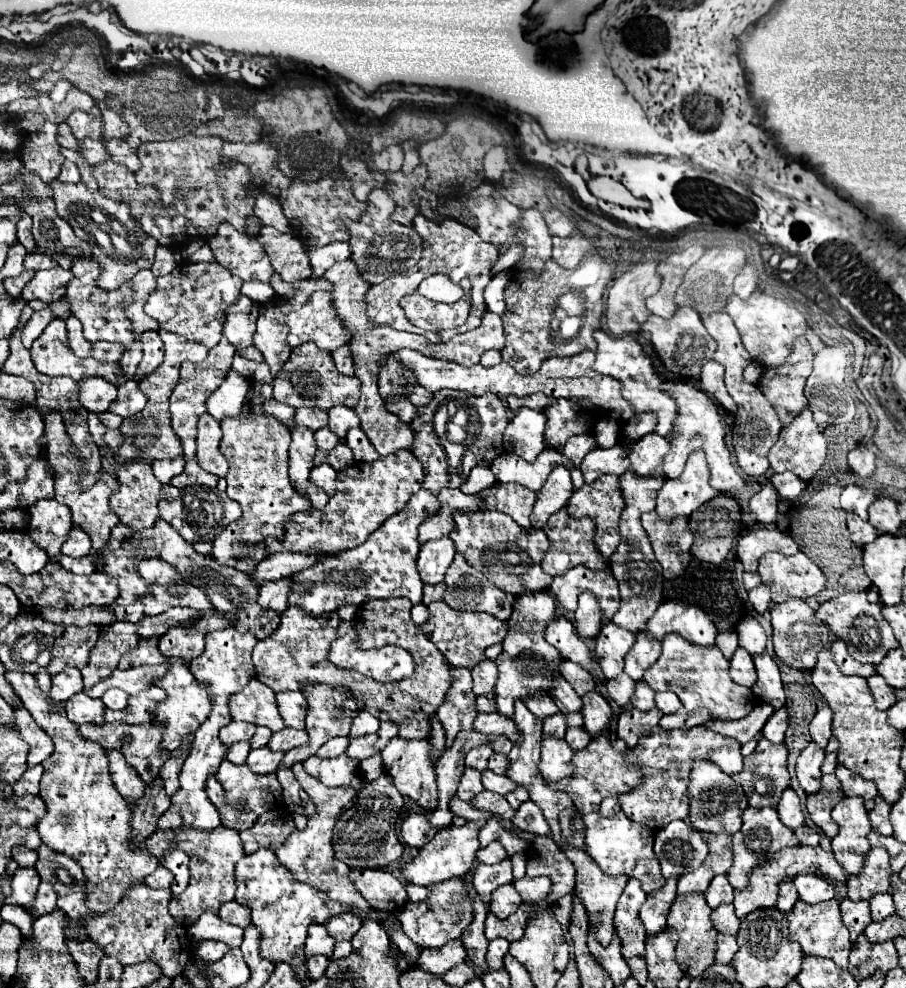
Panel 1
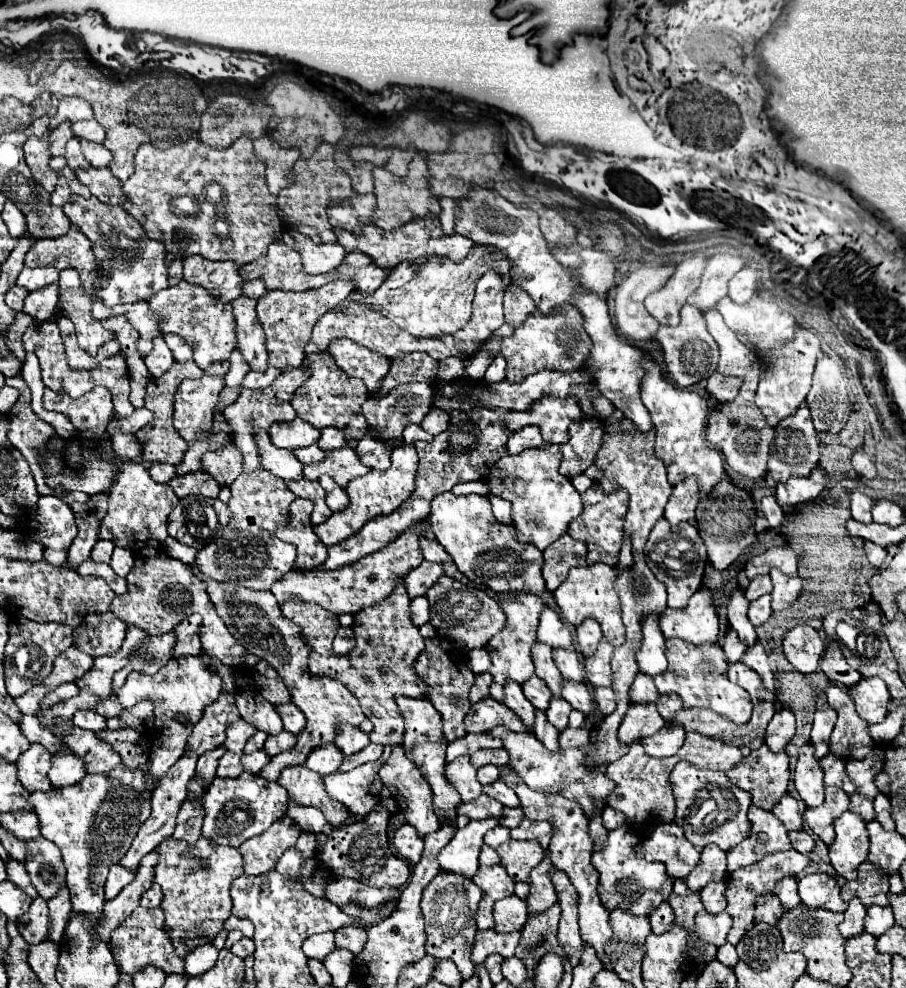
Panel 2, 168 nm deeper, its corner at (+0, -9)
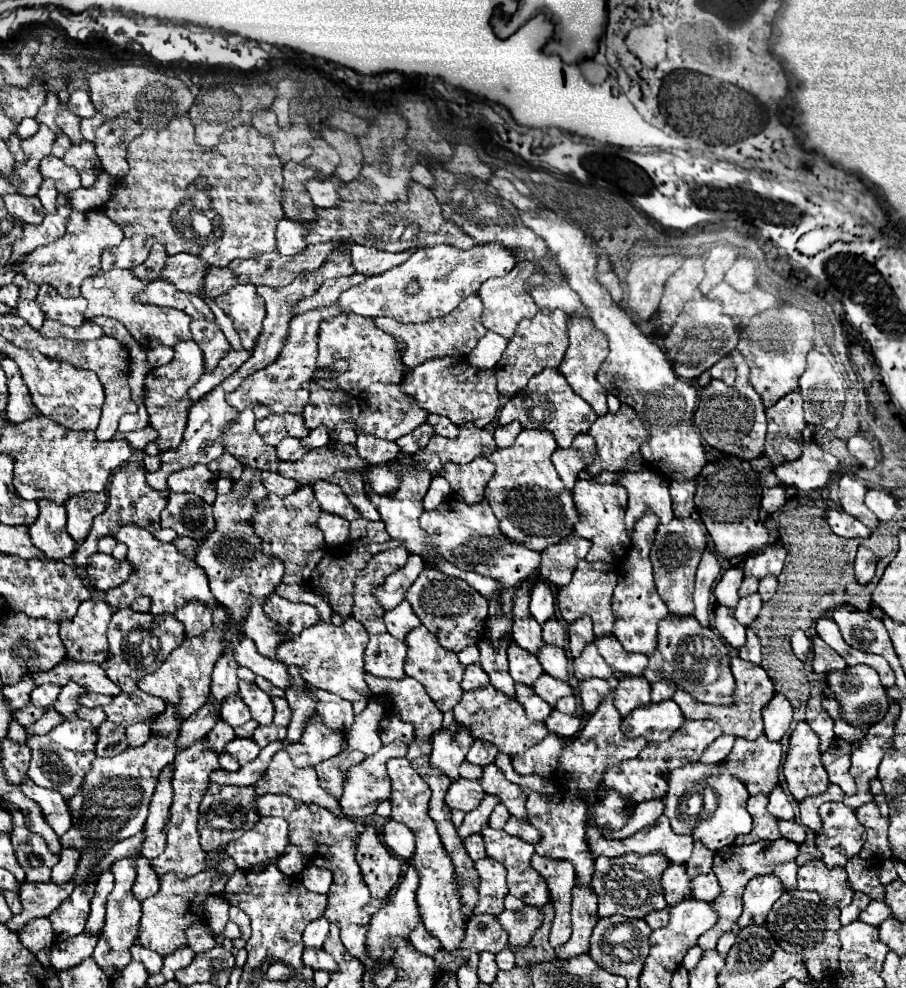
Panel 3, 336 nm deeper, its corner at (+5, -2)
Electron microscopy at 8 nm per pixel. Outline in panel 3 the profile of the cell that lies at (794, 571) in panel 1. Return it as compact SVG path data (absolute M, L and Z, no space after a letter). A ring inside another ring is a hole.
M768 574L766 578L762 578L762 580L760 580L760 588L758 588L758 592L760 592L762 600L764 600L764 602L768 602L768 600L774 596L776 588L778 588L778 578Z

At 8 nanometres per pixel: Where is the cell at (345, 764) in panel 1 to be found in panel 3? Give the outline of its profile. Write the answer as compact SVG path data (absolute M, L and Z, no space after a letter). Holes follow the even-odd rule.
M392 742L382 746L376 754L368 756L364 762L352 766L344 778L344 794L340 798L342 812L350 818L360 818L360 816L370 816L376 812L376 806L380 800L390 798L390 780L386 776L386 762L396 756L406 756L408 744L404 742Z

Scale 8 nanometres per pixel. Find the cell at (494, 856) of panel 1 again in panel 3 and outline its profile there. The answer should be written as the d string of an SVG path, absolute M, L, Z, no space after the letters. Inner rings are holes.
M480 834L468 836L468 840L464 842L464 846L466 846L466 852L470 854L472 860L486 858L486 850L484 850L484 842L482 842L482 836L480 836Z

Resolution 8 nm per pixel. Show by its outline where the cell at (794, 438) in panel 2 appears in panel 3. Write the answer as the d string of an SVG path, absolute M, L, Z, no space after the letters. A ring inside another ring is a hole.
M794 390L780 398L772 408L766 408L768 434L764 456L770 458L772 466L792 462L802 454L802 432L806 428L802 404L800 390Z

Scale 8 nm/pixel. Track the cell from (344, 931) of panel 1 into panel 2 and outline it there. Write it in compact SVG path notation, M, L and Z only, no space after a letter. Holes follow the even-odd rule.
M345 927L335 931L335 943L341 949L349 949L353 955L359 955L359 951L365 947L367 933L359 927Z

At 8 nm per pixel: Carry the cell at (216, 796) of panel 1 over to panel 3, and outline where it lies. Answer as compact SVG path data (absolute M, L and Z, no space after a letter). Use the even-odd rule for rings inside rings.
M218 720L216 722L216 726L208 732L208 736L206 736L206 744L214 750L214 752L224 752L224 748L226 748L226 744L230 742L230 740L234 740L236 736L234 736L234 728L232 726L228 726L228 724L224 724L222 720Z

